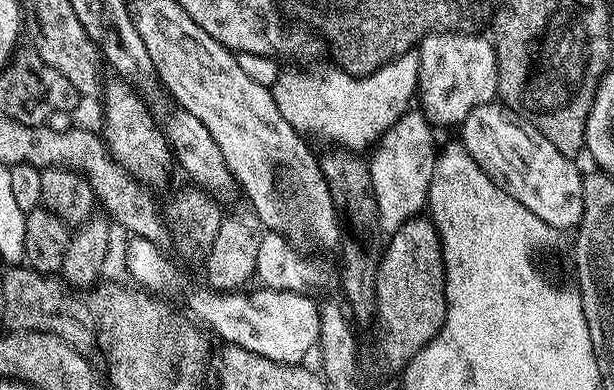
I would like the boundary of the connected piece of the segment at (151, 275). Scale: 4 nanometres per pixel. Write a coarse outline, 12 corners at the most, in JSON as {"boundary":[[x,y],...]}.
{"boundary":[[146,238],[126,267],[225,344],[283,365],[319,344],[309,294],[215,291],[190,282]]}

